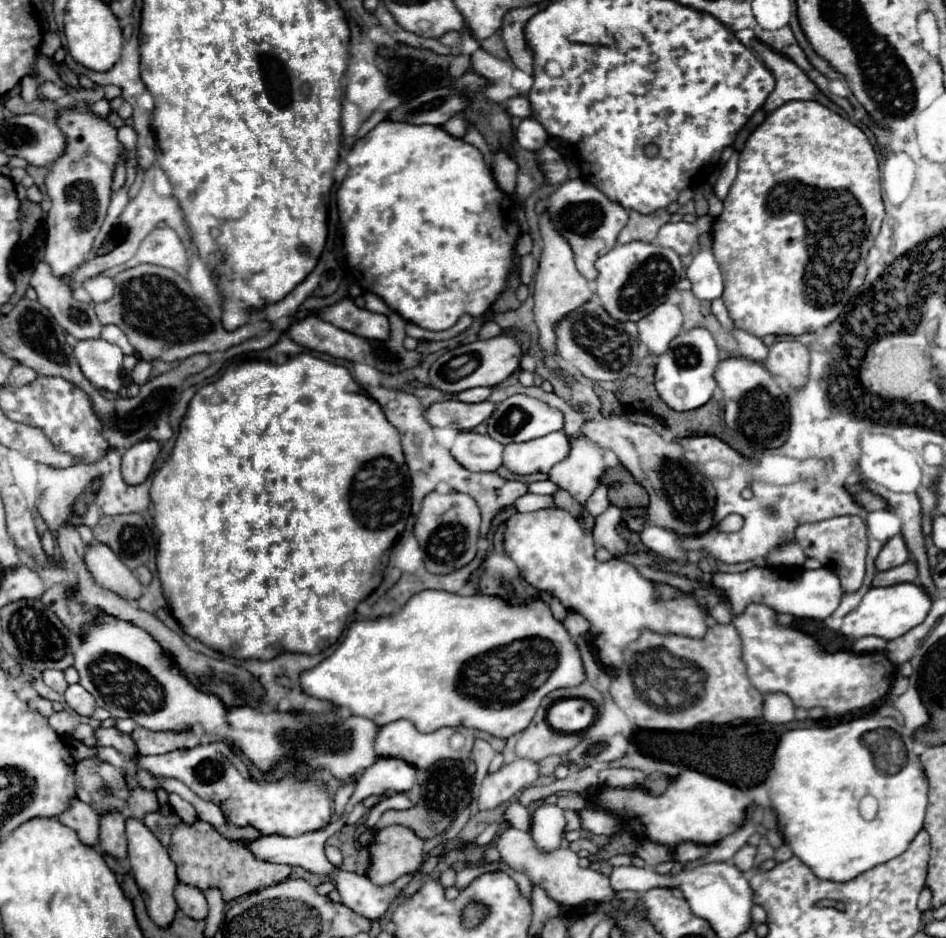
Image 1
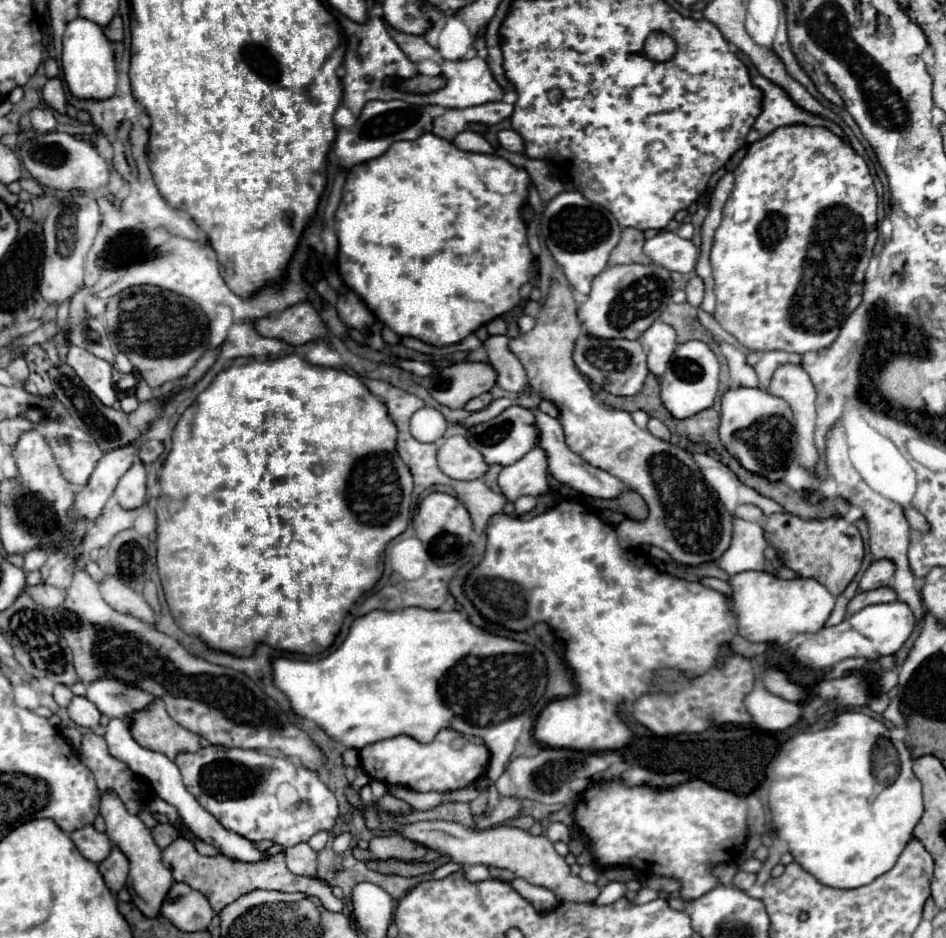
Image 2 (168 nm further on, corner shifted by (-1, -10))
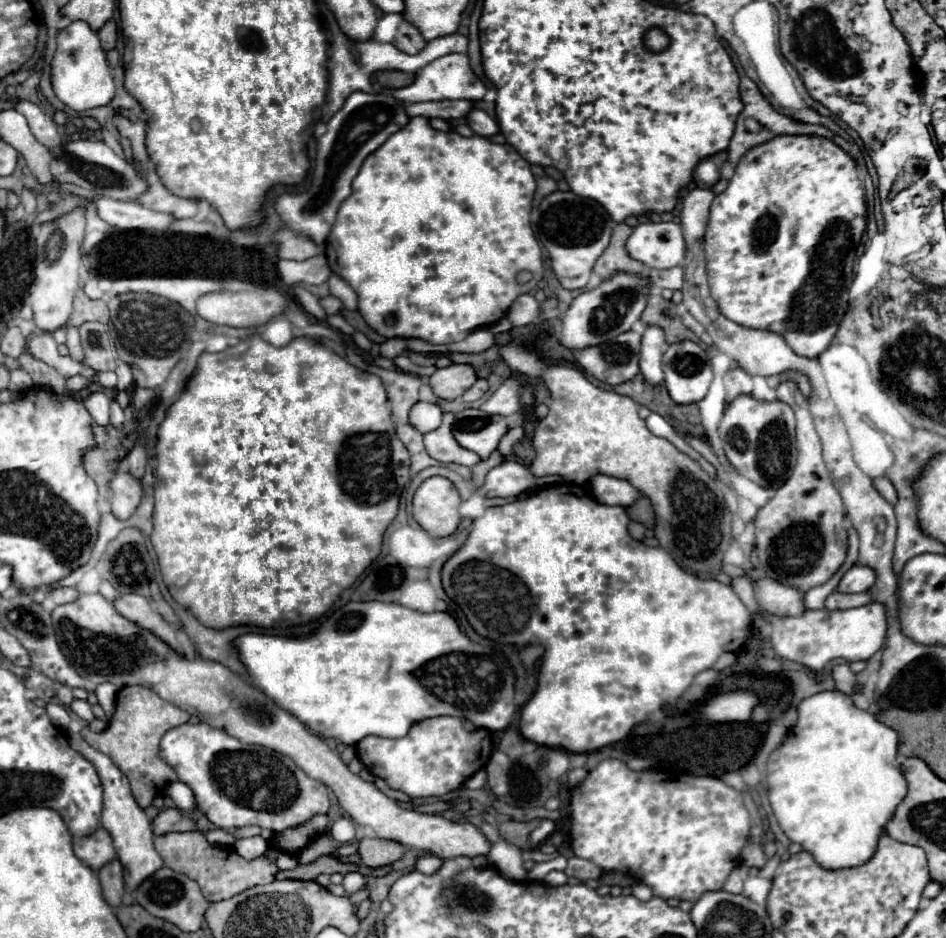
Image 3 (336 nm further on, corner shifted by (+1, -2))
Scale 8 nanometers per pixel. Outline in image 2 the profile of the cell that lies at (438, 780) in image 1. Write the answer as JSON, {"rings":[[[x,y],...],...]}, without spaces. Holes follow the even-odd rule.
{"rings":[[[378,835],[374,839],[370,839],[370,853],[374,855],[374,859],[378,861],[386,861],[386,859],[398,859],[398,861],[418,861],[426,855],[426,847],[408,841],[400,835]]]}

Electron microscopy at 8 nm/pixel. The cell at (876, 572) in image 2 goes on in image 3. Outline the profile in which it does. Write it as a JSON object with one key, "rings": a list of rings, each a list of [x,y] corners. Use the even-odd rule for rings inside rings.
{"rings":[[[854,565],[840,581],[838,591],[842,593],[862,593],[868,591],[876,583],[876,573],[868,569],[868,565]]]}

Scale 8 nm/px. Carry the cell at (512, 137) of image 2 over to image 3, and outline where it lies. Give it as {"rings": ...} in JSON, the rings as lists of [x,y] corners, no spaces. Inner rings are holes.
{"rings":[[[474,109],[474,111],[466,117],[466,121],[468,121],[468,125],[472,127],[472,131],[474,131],[476,135],[482,135],[482,137],[492,137],[492,135],[496,135],[496,133],[500,131],[498,123],[496,123],[490,115],[486,115],[484,111],[480,111],[480,109]]]}

